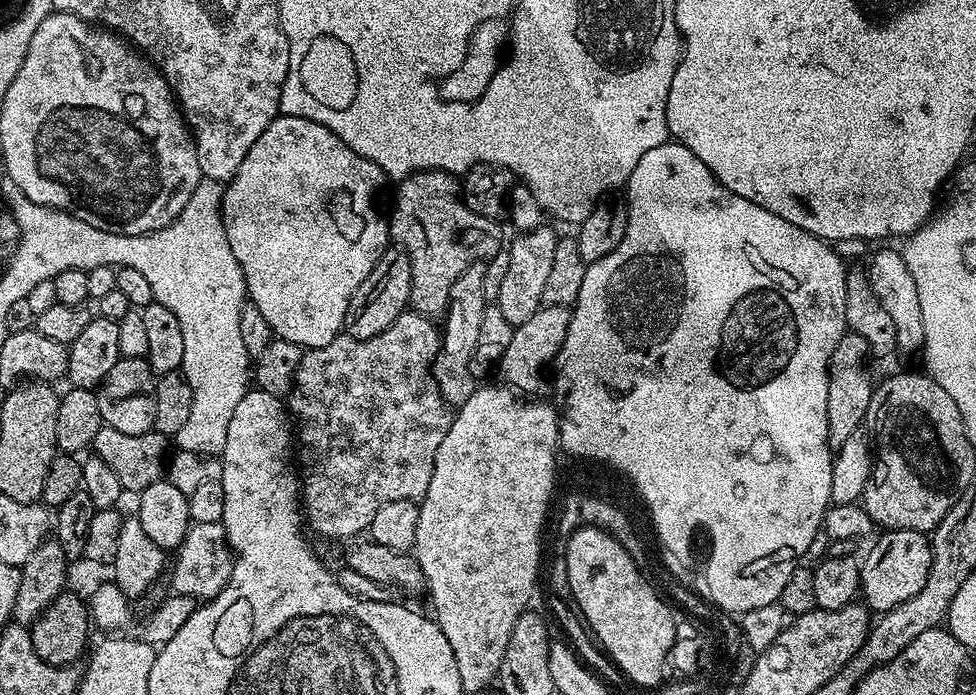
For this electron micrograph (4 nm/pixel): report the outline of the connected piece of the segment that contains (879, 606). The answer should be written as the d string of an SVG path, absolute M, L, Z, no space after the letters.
M894 528L880 535L884 536L875 537L876 545L869 550L868 557L863 557L860 569L863 603L876 614L894 610L894 606L906 602L906 598L914 598L914 594L926 586L932 565L932 541L925 533Z

